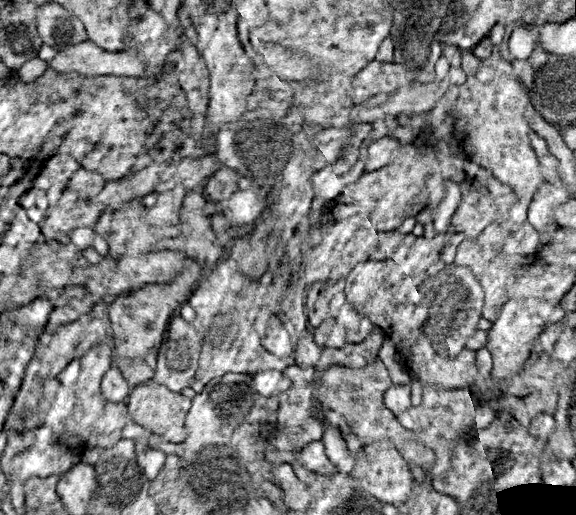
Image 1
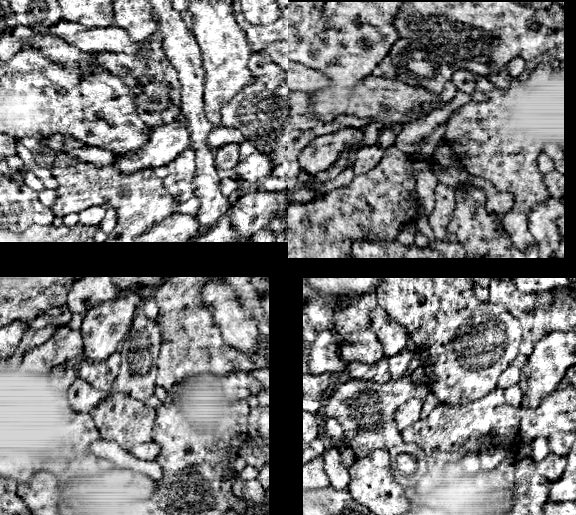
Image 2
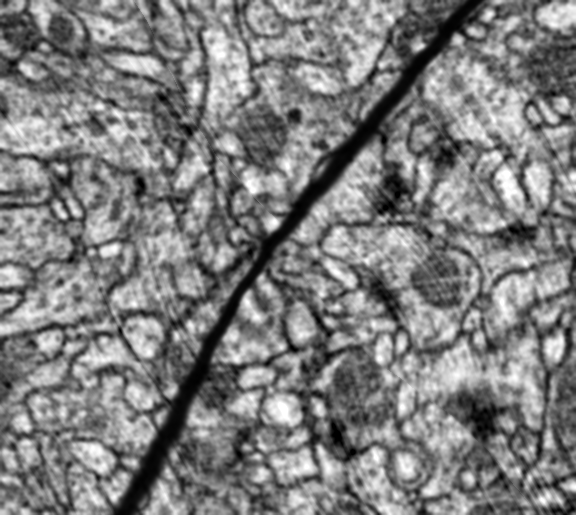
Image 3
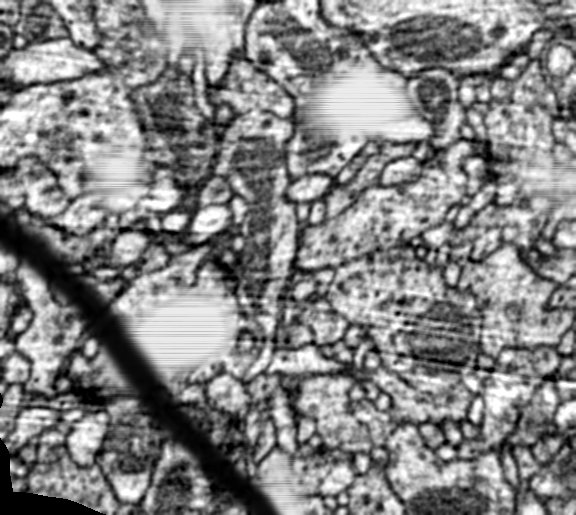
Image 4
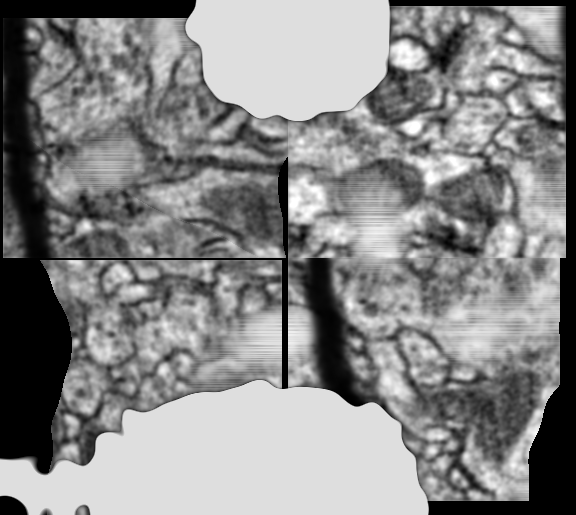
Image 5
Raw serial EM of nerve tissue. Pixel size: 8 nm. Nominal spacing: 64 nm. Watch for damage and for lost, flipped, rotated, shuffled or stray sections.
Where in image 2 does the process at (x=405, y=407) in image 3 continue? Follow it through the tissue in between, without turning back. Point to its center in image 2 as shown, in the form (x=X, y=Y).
(x=408, y=414)

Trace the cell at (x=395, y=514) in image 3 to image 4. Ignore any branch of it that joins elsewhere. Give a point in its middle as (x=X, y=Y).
(x=327, y=471)

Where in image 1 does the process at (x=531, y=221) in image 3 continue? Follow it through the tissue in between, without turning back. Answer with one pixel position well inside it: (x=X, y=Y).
(x=541, y=212)

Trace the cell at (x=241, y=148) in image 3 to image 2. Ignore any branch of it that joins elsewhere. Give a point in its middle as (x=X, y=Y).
(x=221, y=135)

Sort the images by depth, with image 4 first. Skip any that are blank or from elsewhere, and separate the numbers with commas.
4, 5, 1, 2, 3

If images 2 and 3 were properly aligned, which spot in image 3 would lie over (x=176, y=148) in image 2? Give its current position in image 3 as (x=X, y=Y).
(x=197, y=181)

